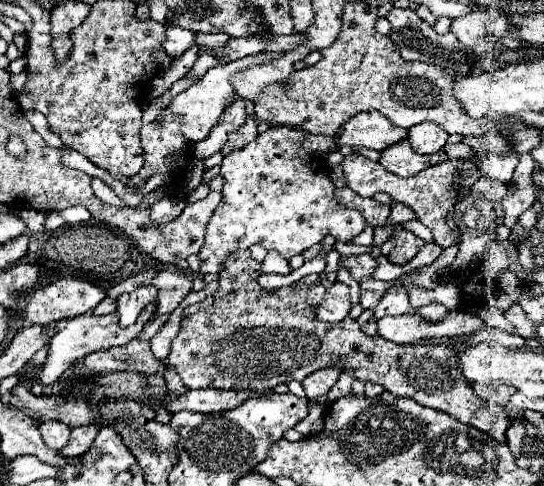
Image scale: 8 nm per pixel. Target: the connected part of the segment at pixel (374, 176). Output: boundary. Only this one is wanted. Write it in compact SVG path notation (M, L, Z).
M356 153L344 157L342 171L344 171L344 177L346 177L346 185L354 193L358 193L360 197L372 197L374 193L384 191L394 201L400 201L400 203L408 205L416 213L418 221L424 223L432 231L434 241L440 247L454 245L454 235L450 233L450 229L446 225L446 217L448 217L450 209L456 205L456 201L460 201L464 197L468 185L472 185L472 183L476 183L480 179L480 171L478 171L476 163L472 163L472 161L458 161L458 159L434 165L434 167L424 169L422 173L418 173L414 177L402 179L402 177L386 171L380 163L370 161L370 159L366 159L362 155L356 155Z

